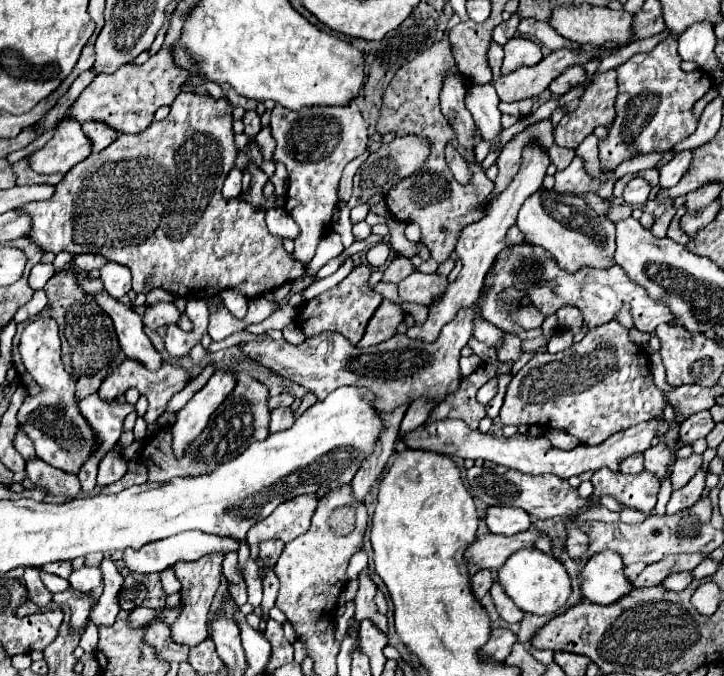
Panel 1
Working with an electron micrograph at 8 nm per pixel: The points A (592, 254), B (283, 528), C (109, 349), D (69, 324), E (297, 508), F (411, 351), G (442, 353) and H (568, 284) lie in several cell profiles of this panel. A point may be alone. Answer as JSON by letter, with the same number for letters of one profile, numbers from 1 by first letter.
{"A":1,"B":2,"C":3,"D":3,"E":2,"F":4,"G":4,"H":5}

